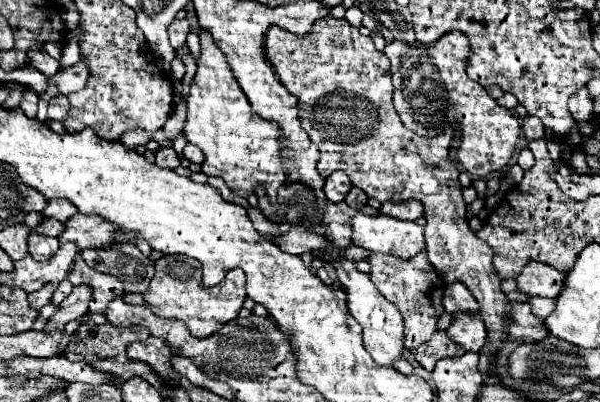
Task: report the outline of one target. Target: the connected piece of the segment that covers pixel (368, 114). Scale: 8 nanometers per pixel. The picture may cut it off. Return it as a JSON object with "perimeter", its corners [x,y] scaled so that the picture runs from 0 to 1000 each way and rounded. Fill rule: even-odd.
{"perimeter":[[[540,42],[523,55],[537,55],[540,62],[523,62],[517,82],[497,92],[490,82],[480,82],[477,72],[467,67],[450,67],[440,97],[440,127],[447,152],[453,157],[460,187],[467,192],[467,201],[473,206],[473,216],[497,241],[497,271],[500,271],[500,301],[507,326],[513,331],[513,341],[527,341],[527,366],[533,376],[533,400],[530,400],[530,430],[543,445],[553,425],[570,420],[587,460],[600,465],[613,490],[630,495],[633,505],[640,500],[657,500],[660,485],[663,490],[690,490],[700,495],[700,505],[707,510],[707,540],[710,540],[710,614],[713,614],[713,644],[720,649],[720,659],[727,664],[727,674],[733,679],[733,689],[743,704],[773,704],[787,734],[797,744],[800,754],[800,789],[813,813],[813,843],[810,843],[810,863],[823,863],[823,868],[810,868],[800,878],[800,898],[797,898],[797,918],[800,928],[813,928],[820,898],[827,893],[833,863],[843,853],[843,813],[850,799],[850,779],[847,779],[847,759],[850,744],[847,734],[837,724],[833,704],[837,694],[830,689],[823,659],[820,659],[820,639],[823,624],[820,614],[797,595],[783,565],[780,565],[778,507],[770,495],[770,460],[763,455],[763,420],[757,415],[757,405],[747,391],[747,371],[750,371],[750,351],[753,351],[753,321],[740,321],[737,336],[710,346],[700,341],[687,326],[680,326],[670,306],[667,291],[653,261],[653,182],[650,182],[650,152],[647,142],[630,127],[620,107],[617,92],[600,87],[600,77],[593,67],[587,67],[577,47],[550,47]],[[540,291],[547,291],[547,301],[560,301],[560,311],[567,311],[567,321],[573,321],[573,331],[587,331],[587,351],[573,351],[573,341],[567,341],[567,351],[560,351],[560,341],[553,341],[553,321],[547,321],[547,311],[540,311]]]}

